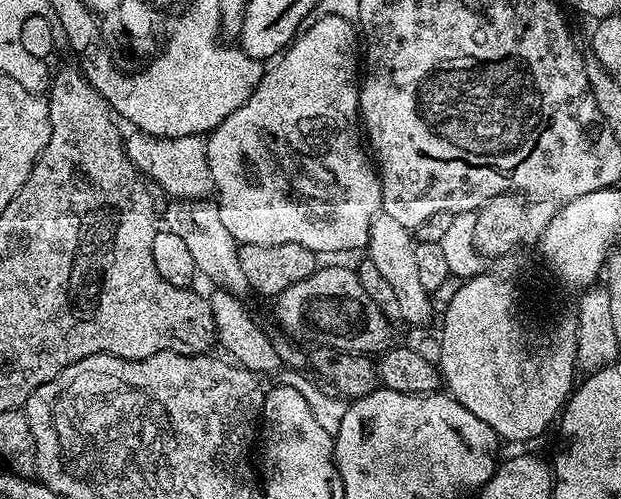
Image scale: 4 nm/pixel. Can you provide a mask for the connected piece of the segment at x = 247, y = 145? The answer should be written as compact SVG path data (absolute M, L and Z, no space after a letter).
M322 16L314 19L294 39L293 43L280 53L279 59L273 66L270 72L268 69L262 75L259 86L253 88L251 98L243 102L239 110L227 114L227 118L223 118L221 125L208 133L205 140L207 162L213 179L218 214L238 245L279 246L287 242L295 242L299 246L307 246L307 250L318 254L349 252L352 248L364 249L369 243L371 222L381 212L381 177L376 167L371 166L370 153L363 147L363 136L359 131L361 114L359 106L359 94L361 93L359 87L359 32L354 21L344 20L338 16Z

